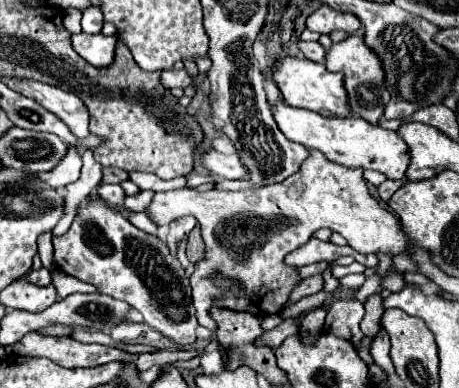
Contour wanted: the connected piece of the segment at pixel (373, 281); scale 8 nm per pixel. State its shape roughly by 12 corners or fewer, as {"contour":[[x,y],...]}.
{"contour":[[374,273],[354,299],[364,305],[374,293],[382,293],[382,277]]}

